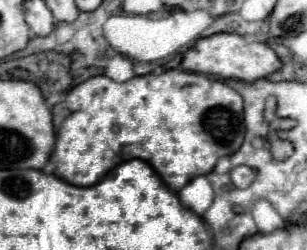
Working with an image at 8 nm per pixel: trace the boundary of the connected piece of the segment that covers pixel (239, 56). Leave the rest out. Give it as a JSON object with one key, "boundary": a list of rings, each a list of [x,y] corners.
{"boundary":[[[214,34],[208,38],[200,38],[196,42],[196,46],[184,54],[182,66],[190,72],[218,76],[224,80],[234,78],[234,80],[242,80],[246,84],[254,84],[254,82],[278,72],[282,68],[282,62],[276,56],[276,52],[264,42],[254,42],[254,40],[248,40],[238,34]]]}

